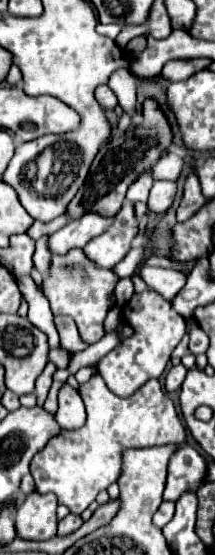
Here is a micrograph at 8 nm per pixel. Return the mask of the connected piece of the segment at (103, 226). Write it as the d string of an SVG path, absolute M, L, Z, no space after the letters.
M90 211L88 215L82 215L80 219L70 221L66 227L50 235L50 251L64 255L66 251L74 247L84 247L90 239L102 235L110 225L114 217L104 217L100 213Z

